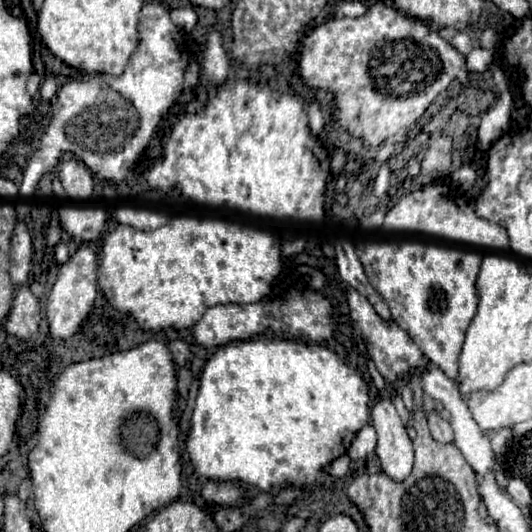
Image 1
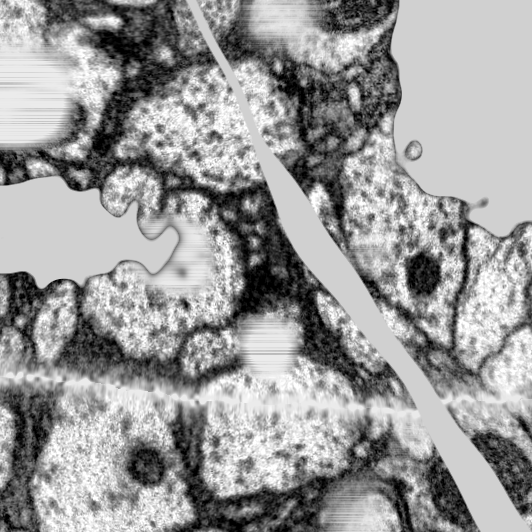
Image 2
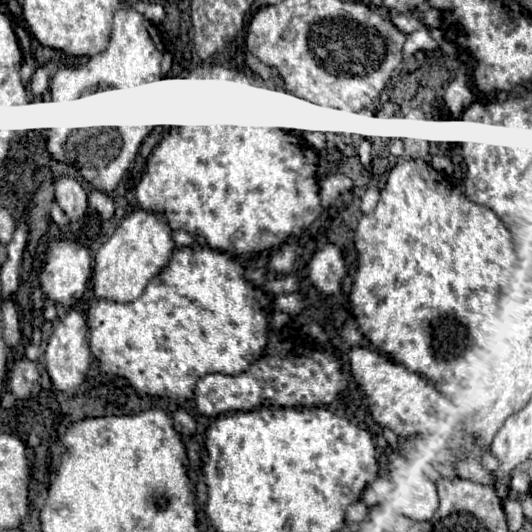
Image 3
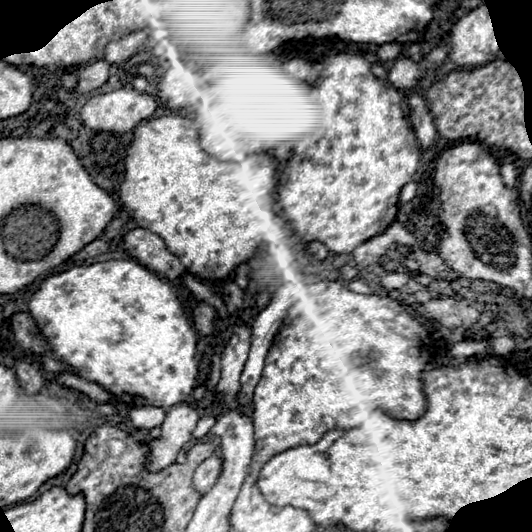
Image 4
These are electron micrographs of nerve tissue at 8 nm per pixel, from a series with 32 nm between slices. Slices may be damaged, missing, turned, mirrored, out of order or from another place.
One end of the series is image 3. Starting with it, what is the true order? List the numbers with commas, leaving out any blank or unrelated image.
3, 2, 1, 4

